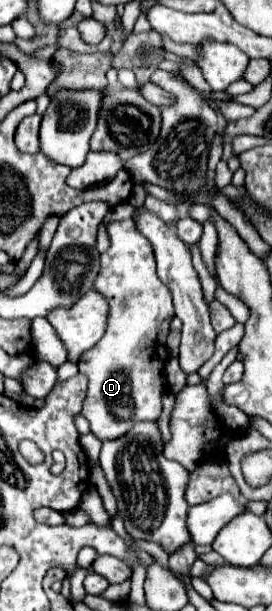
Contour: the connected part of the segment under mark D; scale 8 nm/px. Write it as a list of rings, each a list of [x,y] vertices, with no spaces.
[[[131,218],[117,220],[107,224],[107,236],[111,240],[109,250],[101,254],[101,272],[95,280],[95,290],[105,296],[109,304],[109,316],[107,316],[107,330],[103,338],[81,356],[77,362],[79,372],[87,376],[89,390],[83,404],[83,416],[91,424],[91,432],[99,440],[115,440],[129,432],[137,422],[141,420],[157,420],[161,416],[163,404],[161,398],[167,392],[167,374],[165,364],[169,359],[167,336],[171,328],[171,320],[175,316],[173,312],[173,300],[169,288],[159,280],[155,272],[155,256],[153,246],[149,240],[137,230],[135,222]]]

